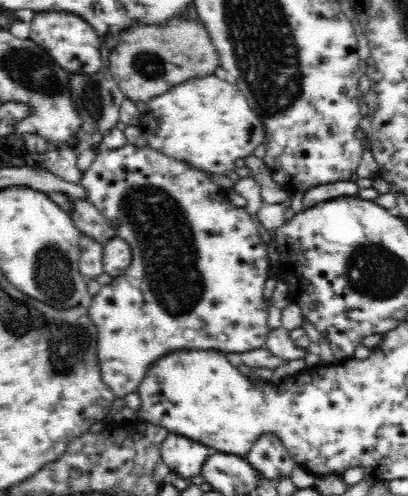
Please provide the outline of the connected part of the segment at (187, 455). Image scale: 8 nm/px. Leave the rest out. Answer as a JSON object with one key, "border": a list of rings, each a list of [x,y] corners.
{"border":[[[168,434],[166,440],[160,444],[162,462],[184,478],[198,476],[202,472],[202,464],[206,464],[210,454],[212,450],[206,448],[202,442],[190,440],[180,434]]]}

